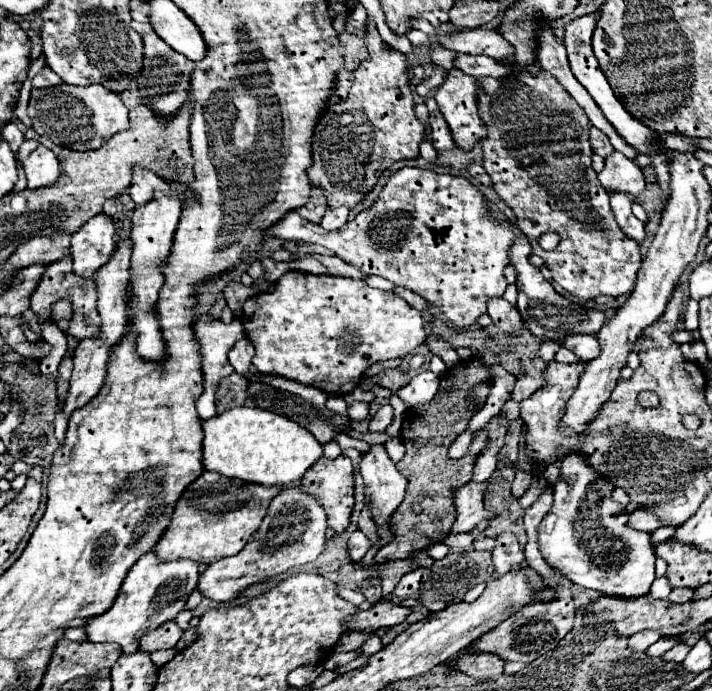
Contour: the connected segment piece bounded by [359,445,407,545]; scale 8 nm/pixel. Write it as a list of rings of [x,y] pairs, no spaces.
[[[371,445],[363,455],[359,469],[367,485],[365,495],[373,503],[373,521],[377,523],[379,543],[383,545],[391,539],[387,519],[403,501],[407,479],[395,469],[395,463],[389,459],[383,445]]]

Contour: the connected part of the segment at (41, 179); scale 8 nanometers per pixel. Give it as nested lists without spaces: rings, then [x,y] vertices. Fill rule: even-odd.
[[[25,141],[17,151],[17,161],[25,171],[27,189],[51,187],[59,177],[55,153],[43,147],[41,143]]]

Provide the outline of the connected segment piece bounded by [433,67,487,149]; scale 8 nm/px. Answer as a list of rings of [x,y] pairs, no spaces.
[[[455,67],[433,95],[445,121],[451,127],[455,143],[461,149],[471,149],[473,143],[487,135],[487,129],[477,115],[477,95],[479,81]]]

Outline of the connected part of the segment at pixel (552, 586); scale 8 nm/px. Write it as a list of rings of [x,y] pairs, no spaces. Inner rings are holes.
[[[547,487],[539,499],[525,511],[525,529],[527,529],[527,535],[529,535],[529,541],[525,545],[525,559],[527,563],[545,579],[547,583],[547,589],[549,591],[555,591],[555,599],[551,601],[533,601],[531,605],[525,605],[523,609],[519,609],[515,615],[511,615],[509,619],[505,619],[503,623],[499,623],[499,627],[487,631],[483,637],[475,639],[471,643],[471,647],[475,651],[481,651],[481,653],[493,653],[497,657],[501,657],[503,661],[523,661],[523,663],[531,663],[535,661],[537,657],[541,657],[545,653],[545,649],[553,649],[563,637],[565,633],[573,627],[573,617],[575,617],[575,603],[571,599],[571,581],[569,579],[563,579],[563,575],[559,575],[555,569],[551,569],[543,557],[539,555],[539,549],[537,549],[537,543],[535,543],[535,537],[533,537],[533,531],[535,527],[539,525],[539,519],[543,519],[543,515],[551,509],[551,495],[553,495],[553,489]]]

